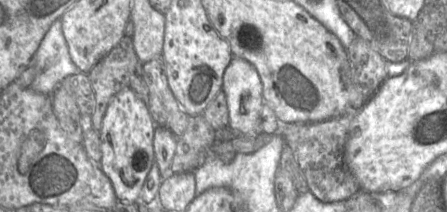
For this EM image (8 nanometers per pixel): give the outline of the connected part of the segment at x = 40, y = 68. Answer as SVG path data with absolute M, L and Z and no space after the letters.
M60 19L55 20L35 53L35 76L30 89L52 95L67 76L82 73L73 63Z

